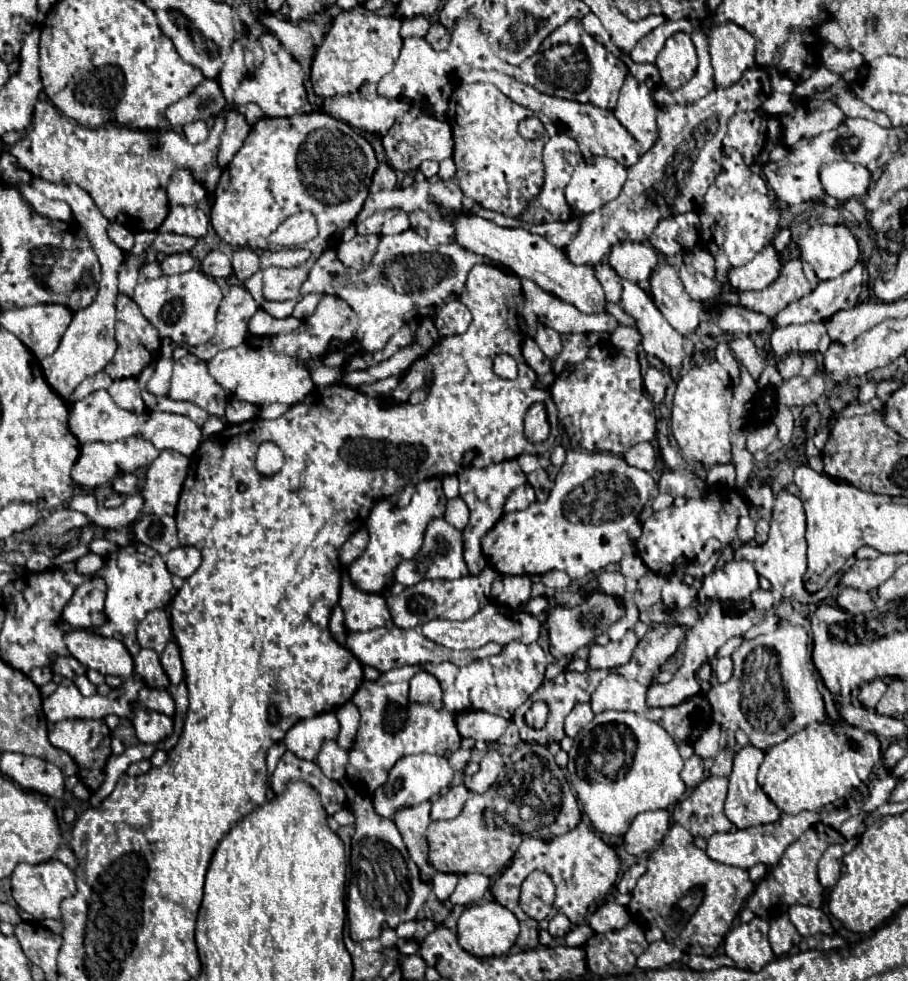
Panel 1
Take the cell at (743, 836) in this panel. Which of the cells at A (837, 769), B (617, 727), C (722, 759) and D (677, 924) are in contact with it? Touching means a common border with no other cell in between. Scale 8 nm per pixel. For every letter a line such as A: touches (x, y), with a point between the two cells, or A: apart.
A: touches (800, 812)
B: apart
C: apart
D: touches (723, 862)

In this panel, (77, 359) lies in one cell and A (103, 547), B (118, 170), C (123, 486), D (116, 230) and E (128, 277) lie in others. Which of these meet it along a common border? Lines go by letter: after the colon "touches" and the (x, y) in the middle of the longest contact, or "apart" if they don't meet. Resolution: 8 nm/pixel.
A: apart
B: touches (80, 188)
C: apart
D: touches (112, 240)
E: touches (117, 277)

